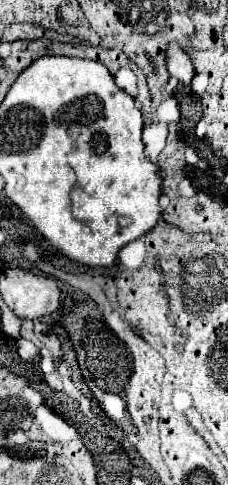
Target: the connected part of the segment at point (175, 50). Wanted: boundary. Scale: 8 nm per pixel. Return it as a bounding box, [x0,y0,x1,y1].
[166,43,194,85]

